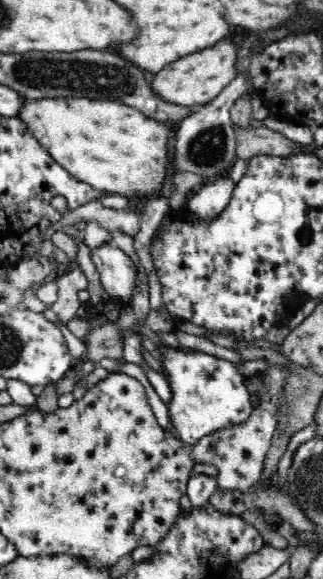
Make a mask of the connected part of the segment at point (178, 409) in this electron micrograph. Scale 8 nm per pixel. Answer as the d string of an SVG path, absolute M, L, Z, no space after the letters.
M159 348L161 352L161 376L167 380L171 400L167 402L169 422L177 430L185 444L197 444L203 436L215 434L217 430L243 424L251 418L255 404L251 402L251 392L247 378L239 368L217 356L193 348Z

